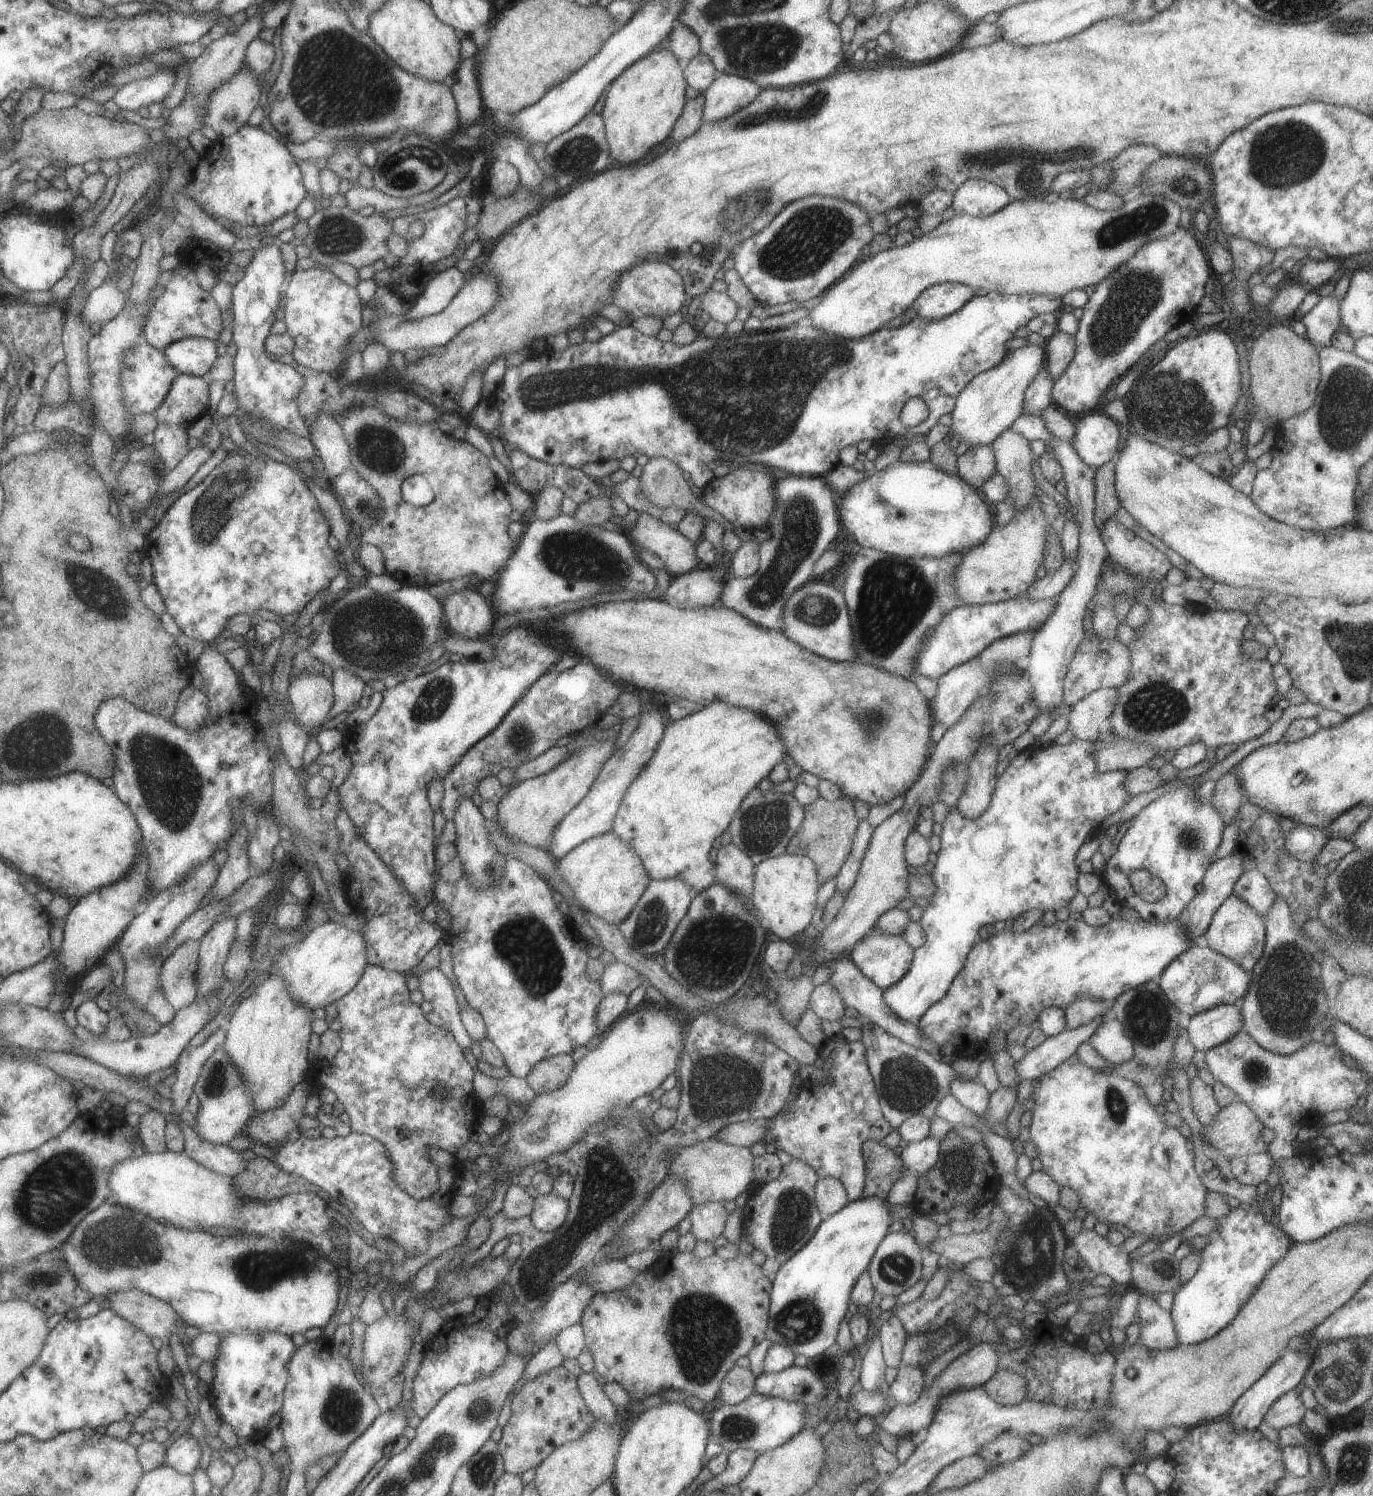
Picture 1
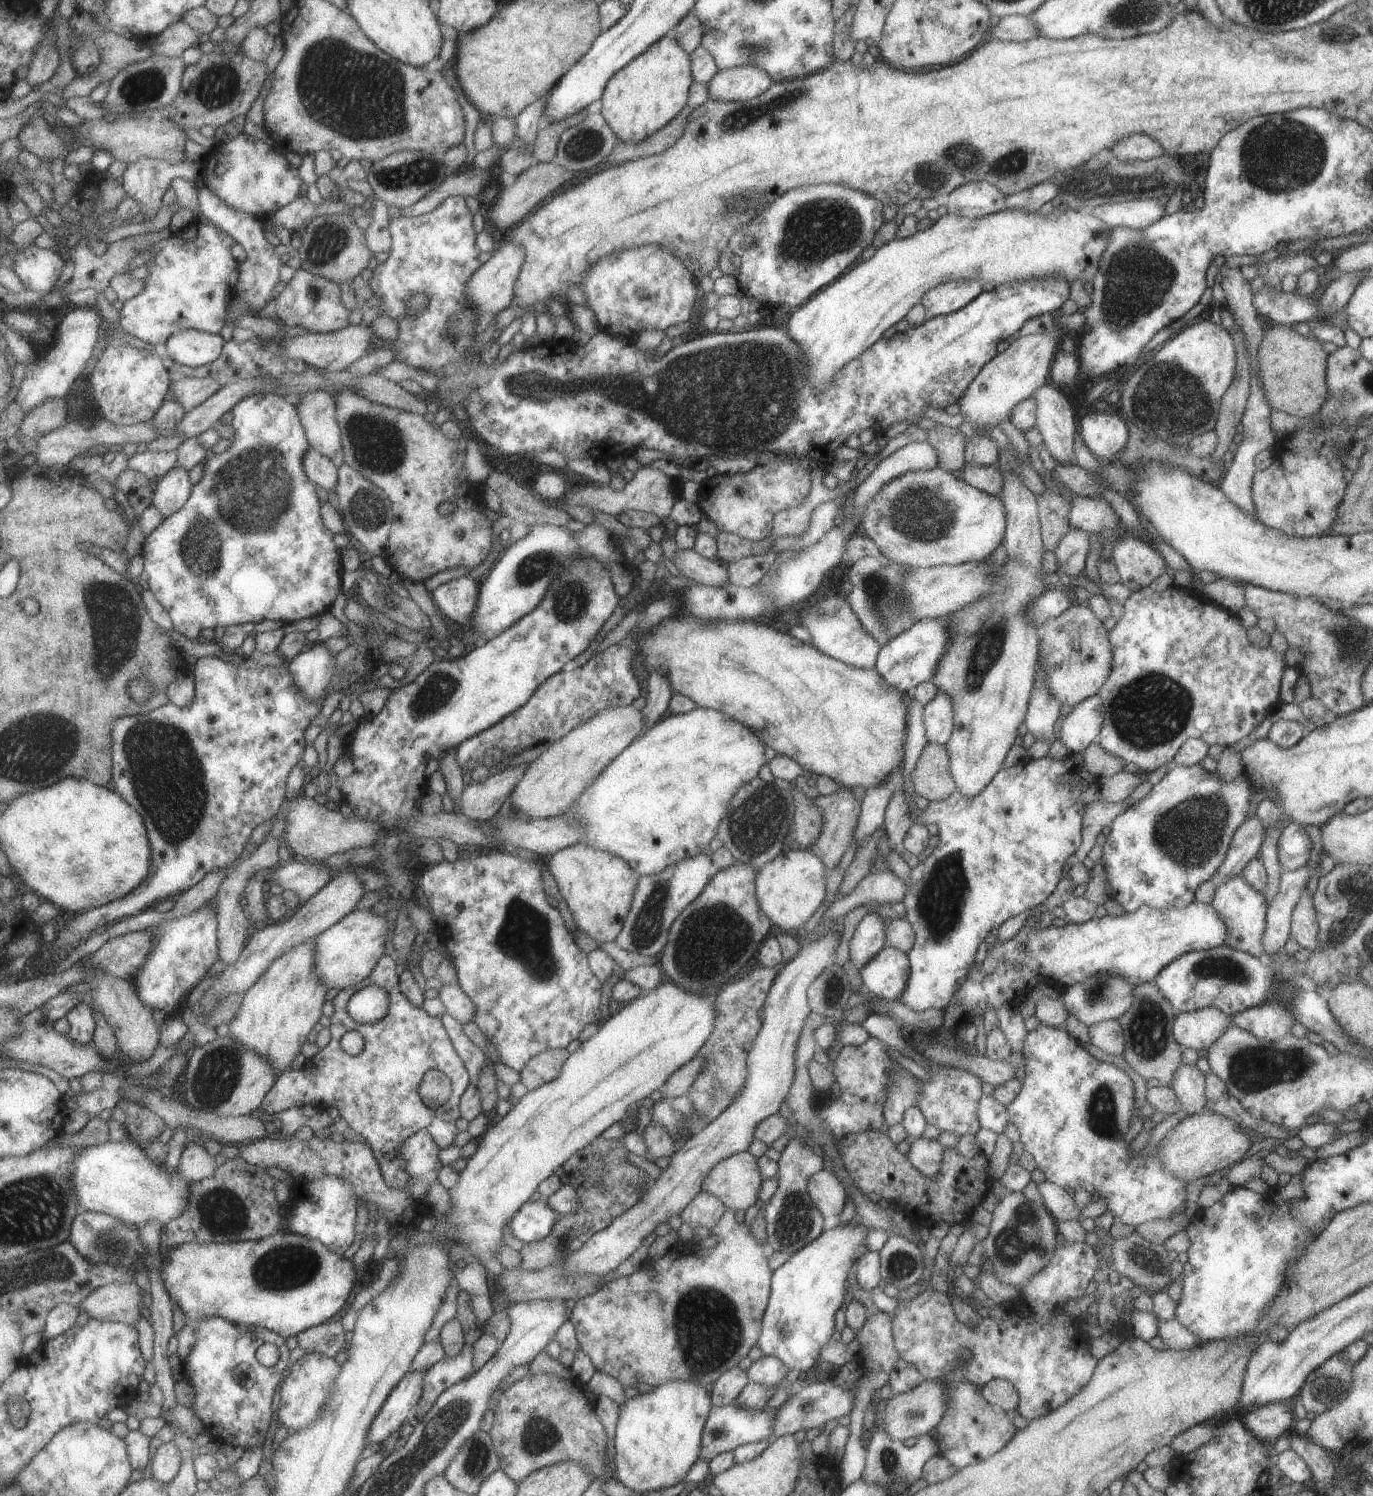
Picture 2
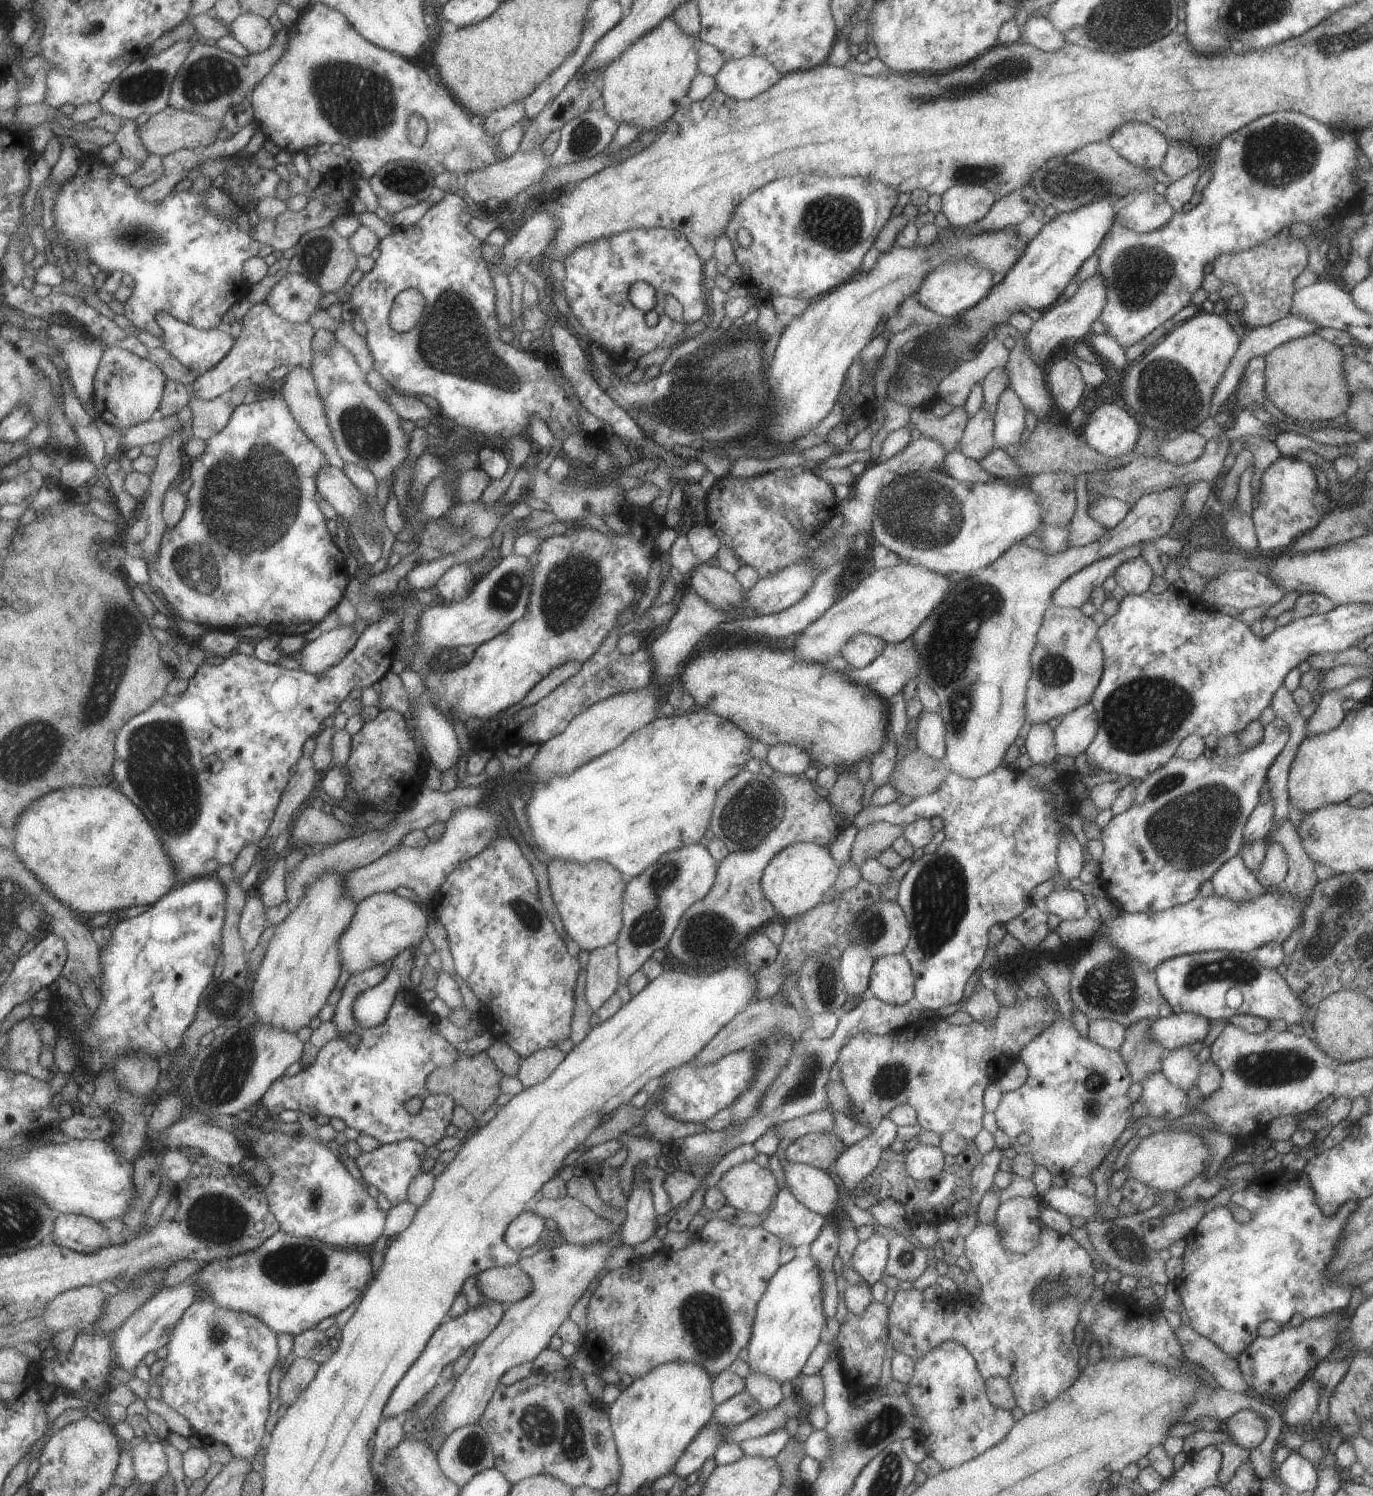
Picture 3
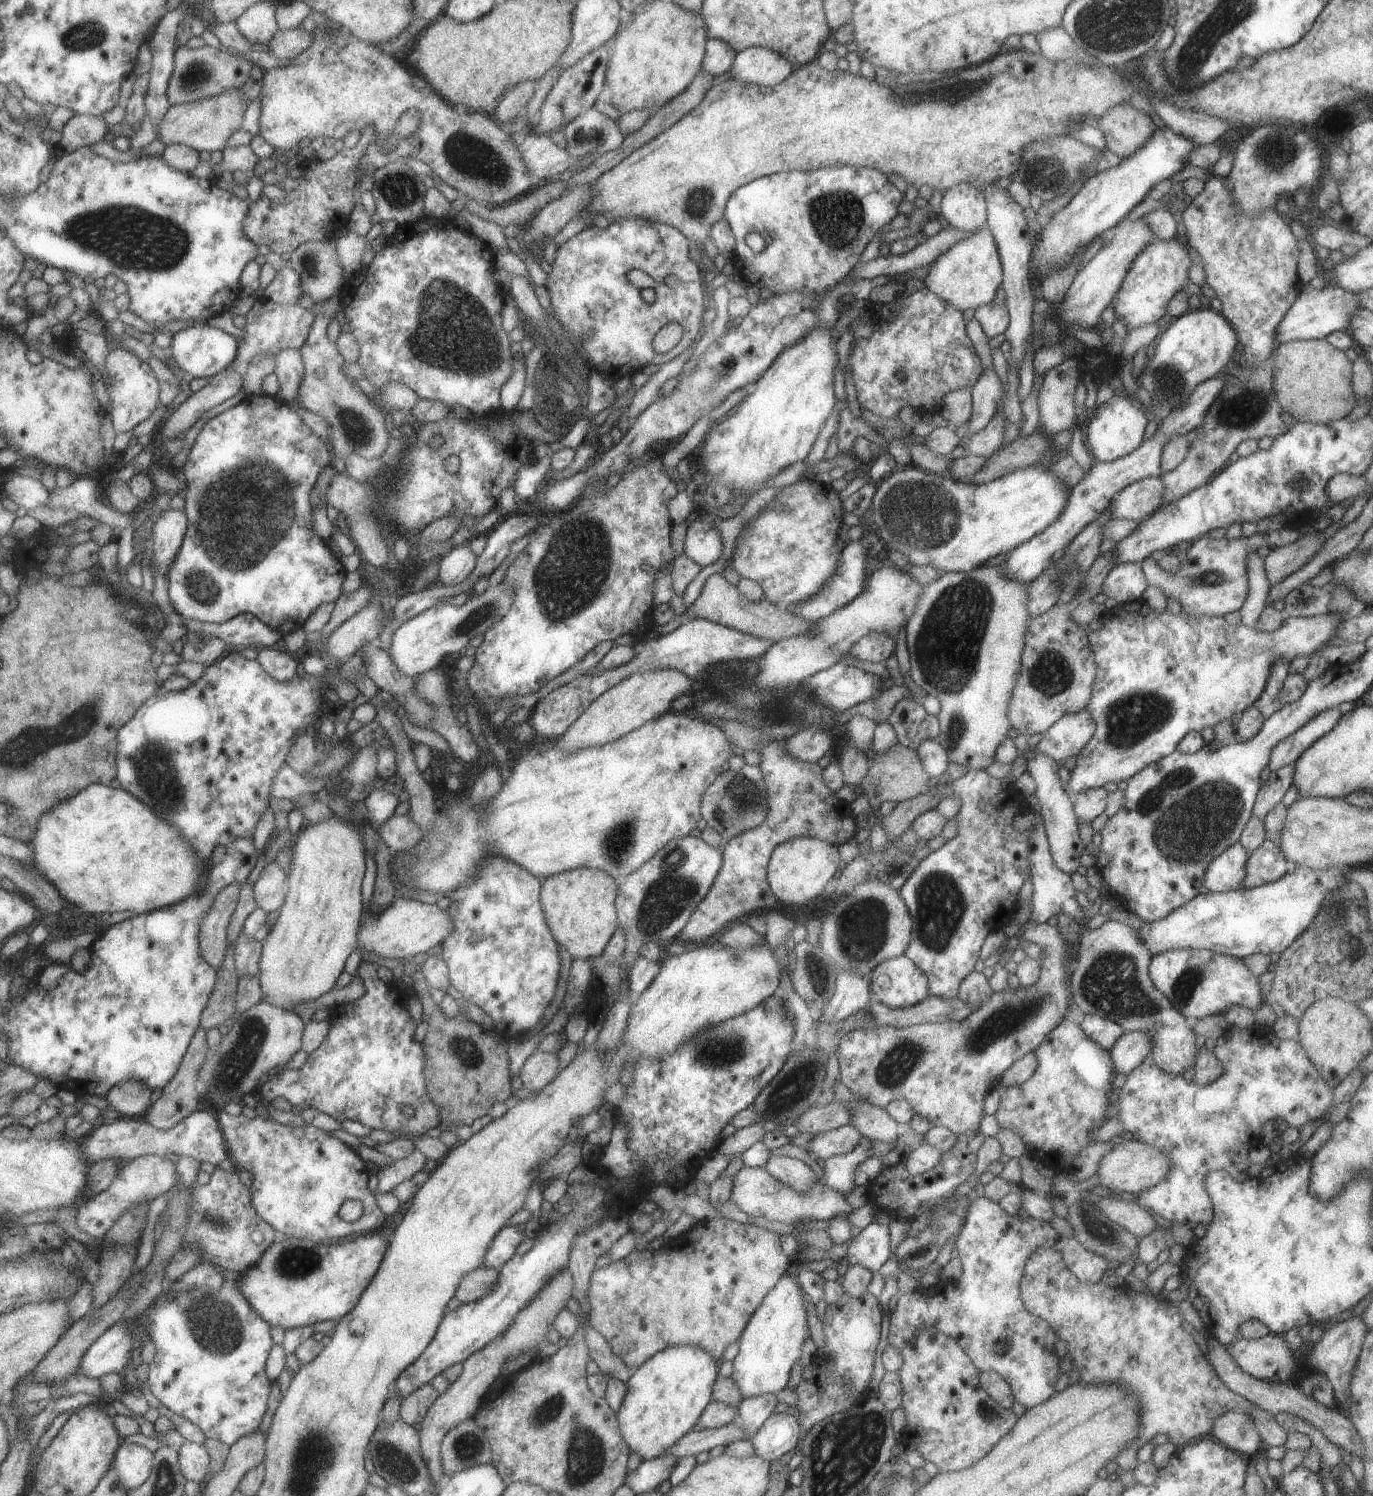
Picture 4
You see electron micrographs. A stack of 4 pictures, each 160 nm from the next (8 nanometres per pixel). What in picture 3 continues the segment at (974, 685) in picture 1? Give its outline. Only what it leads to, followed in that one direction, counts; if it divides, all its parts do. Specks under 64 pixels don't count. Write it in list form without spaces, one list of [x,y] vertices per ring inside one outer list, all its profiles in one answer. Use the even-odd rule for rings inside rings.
[[[922,709],[914,730],[916,748],[928,757],[943,759],[946,751],[945,725],[938,712]]]

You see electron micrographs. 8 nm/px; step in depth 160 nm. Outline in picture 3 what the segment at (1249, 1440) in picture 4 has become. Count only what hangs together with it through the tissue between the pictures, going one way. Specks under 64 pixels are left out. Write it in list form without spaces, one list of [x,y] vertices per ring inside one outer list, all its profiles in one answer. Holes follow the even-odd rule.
[[[1251,1409],[1237,1411],[1222,1425],[1236,1444],[1248,1451],[1268,1437],[1267,1421]]]

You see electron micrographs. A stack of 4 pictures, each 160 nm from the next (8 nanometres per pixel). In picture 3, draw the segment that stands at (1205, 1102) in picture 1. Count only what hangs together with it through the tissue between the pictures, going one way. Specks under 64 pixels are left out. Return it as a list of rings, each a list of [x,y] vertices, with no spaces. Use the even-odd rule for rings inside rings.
[[[1185,1046],[1167,1052],[1161,1061],[1160,1071],[1174,1087],[1180,1088],[1184,1096],[1196,1084],[1199,1067],[1196,1055],[1189,1050],[1189,1046]]]

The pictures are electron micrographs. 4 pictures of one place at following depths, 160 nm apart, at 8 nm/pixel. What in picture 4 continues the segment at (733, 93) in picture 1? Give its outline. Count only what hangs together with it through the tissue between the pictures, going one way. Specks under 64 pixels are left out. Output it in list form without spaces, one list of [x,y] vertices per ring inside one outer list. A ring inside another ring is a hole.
[[[747,47],[736,52],[729,68],[730,77],[744,85],[770,87],[794,70],[783,57],[763,47]]]

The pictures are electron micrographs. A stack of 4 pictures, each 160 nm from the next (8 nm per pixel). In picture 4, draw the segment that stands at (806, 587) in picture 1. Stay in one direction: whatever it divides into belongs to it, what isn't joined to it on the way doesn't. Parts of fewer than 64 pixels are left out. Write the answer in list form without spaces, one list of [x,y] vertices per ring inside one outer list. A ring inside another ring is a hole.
[[[869,633],[852,644],[849,654],[861,662],[883,662],[894,648],[894,640],[879,633]]]

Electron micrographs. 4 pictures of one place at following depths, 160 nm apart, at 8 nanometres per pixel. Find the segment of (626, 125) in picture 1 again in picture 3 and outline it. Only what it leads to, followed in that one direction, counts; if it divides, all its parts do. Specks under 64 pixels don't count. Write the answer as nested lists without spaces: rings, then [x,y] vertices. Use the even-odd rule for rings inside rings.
[[[672,17],[663,19],[602,70],[601,110],[617,124],[625,122],[638,130],[666,124],[687,100],[691,79],[698,73],[696,46],[692,38],[679,30]]]

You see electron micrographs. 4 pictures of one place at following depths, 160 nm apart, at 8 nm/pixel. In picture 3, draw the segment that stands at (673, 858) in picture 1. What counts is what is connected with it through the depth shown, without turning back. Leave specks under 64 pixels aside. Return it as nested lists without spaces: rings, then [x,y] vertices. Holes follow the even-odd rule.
[[[693,709],[681,716],[657,715],[651,722],[632,732],[619,746],[582,764],[568,775],[553,775],[547,781],[532,785],[532,795],[525,802],[524,813],[533,838],[539,850],[543,851],[546,860],[563,859],[564,861],[586,863],[590,860],[605,861],[614,866],[626,879],[641,874],[652,862],[655,862],[662,854],[680,849],[681,847],[695,844],[710,826],[710,816],[714,807],[717,791],[726,783],[746,768],[746,762],[751,758],[752,738],[746,735],[738,726],[721,718],[711,711]]]

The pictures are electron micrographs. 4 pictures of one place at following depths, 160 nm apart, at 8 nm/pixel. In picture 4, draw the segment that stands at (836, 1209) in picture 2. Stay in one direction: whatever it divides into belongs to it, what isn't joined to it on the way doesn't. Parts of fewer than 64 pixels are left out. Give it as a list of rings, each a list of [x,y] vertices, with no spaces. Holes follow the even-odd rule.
[[[770,1155],[763,1168],[781,1184],[798,1193],[806,1193],[818,1181],[813,1170],[795,1158]]]

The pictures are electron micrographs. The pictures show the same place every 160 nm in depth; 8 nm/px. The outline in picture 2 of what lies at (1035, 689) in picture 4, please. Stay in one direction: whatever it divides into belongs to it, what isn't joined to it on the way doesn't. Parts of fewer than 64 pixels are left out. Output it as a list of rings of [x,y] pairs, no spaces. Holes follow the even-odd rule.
[[[1069,606],[1059,616],[1046,620],[1036,630],[1039,637],[1039,667],[1046,672],[1050,693],[1067,706],[1094,695],[1111,672],[1112,648],[1108,633],[1089,607]]]

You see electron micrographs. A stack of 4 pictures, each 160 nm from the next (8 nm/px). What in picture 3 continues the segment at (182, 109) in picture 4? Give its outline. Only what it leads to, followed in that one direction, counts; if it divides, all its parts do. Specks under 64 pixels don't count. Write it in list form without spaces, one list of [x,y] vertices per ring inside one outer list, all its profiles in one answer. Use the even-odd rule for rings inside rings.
[[[169,106],[159,114],[151,115],[147,122],[140,124],[138,135],[151,154],[158,154],[165,158],[168,154],[181,149],[197,150],[199,146],[209,146],[216,139],[217,130],[221,126],[223,126],[221,121]]]

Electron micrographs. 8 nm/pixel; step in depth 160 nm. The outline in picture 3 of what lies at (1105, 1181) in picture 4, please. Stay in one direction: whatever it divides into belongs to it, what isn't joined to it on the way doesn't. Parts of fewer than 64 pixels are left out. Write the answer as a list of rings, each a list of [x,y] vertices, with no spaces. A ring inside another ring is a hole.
[[[1171,1128],[1168,1131],[1163,1130],[1154,1132],[1148,1137],[1142,1138],[1126,1160],[1125,1167],[1129,1169],[1127,1180],[1134,1178],[1154,1189],[1168,1192],[1170,1190],[1179,1190],[1180,1188],[1183,1188],[1183,1186],[1185,1186],[1192,1178],[1205,1173],[1208,1164],[1209,1150],[1197,1132],[1193,1132],[1193,1130]]]

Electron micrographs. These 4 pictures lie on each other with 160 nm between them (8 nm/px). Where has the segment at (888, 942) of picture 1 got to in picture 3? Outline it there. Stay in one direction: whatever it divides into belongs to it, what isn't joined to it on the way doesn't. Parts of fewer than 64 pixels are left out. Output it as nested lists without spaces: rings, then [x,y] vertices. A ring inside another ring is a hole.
[[[902,953],[883,955],[872,962],[868,995],[890,1005],[902,1005],[913,1001],[913,993],[913,973]]]

